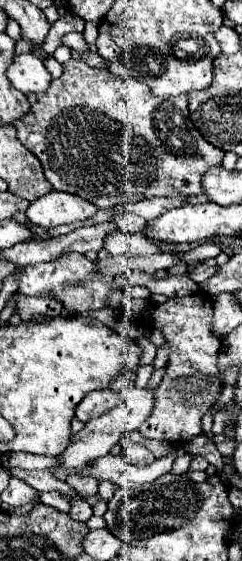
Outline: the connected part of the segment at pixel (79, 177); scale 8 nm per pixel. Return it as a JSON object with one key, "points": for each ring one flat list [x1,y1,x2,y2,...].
{"points":[[81,60,65,62,59,80,53,80,45,92,27,94,27,98,31,112,17,122,17,138,39,158,53,190,81,196,99,210,153,196,201,194,201,174,223,162,223,150,205,142,189,122,185,94,163,100,153,96,139,80,113,78,107,70,91,68]]}

